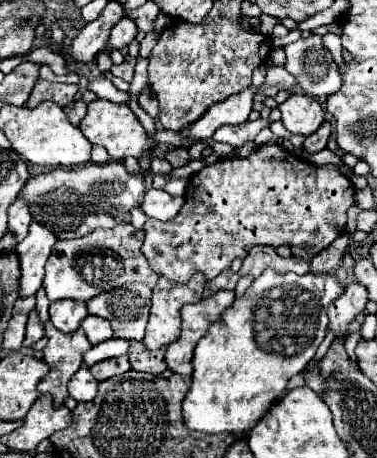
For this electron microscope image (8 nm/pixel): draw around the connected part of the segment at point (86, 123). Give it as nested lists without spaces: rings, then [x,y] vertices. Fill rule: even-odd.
[[[93,99],[91,103],[87,103],[87,115],[83,117],[79,129],[83,131],[83,135],[91,143],[105,147],[113,161],[123,161],[125,157],[141,159],[141,155],[147,149],[151,149],[151,141],[147,137],[147,131],[139,123],[137,115],[125,103],[111,103],[107,99]]]

